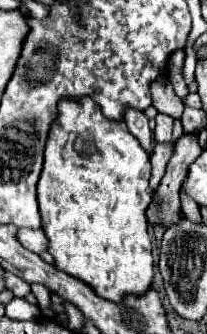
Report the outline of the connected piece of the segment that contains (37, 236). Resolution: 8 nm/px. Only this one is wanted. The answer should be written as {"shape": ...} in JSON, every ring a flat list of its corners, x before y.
{"shape":[[22,228,18,232,18,240,22,240,24,248,28,248,30,252,38,252,38,254,48,250,48,244,50,244,42,230,26,230,26,228]]}

